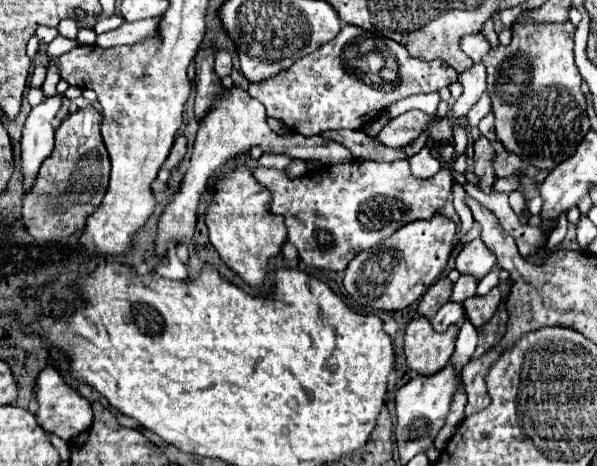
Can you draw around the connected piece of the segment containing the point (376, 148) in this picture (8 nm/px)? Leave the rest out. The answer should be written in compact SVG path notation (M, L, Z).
M363 130L321 132L321 136L325 136L325 140L337 140L339 144L343 144L345 148L351 150L353 158L357 158L357 160L377 160L377 162L385 160L385 162L393 162L393 160L403 156L399 150L391 150L391 148L379 144L377 140L371 140Z

